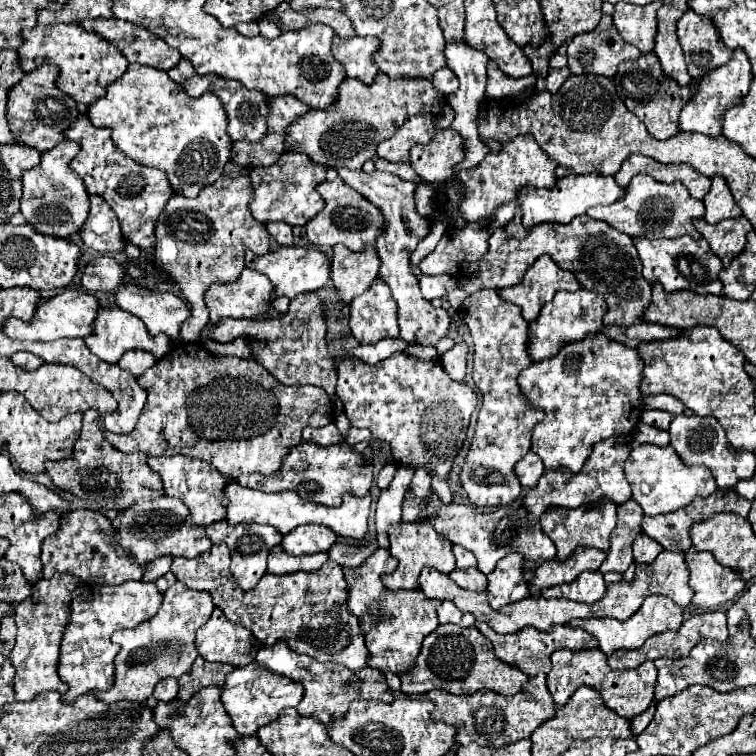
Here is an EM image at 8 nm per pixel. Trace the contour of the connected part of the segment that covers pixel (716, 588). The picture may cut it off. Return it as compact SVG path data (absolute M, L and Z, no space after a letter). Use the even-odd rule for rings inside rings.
M693 546L687 550L687 566L691 570L691 578L689 578L689 586L695 590L693 596L693 604L707 608L707 610L715 610L715 606L721 606L729 600L733 600L739 592L743 592L745 588L745 580L733 570L727 568L723 564L719 564L711 554L707 552L699 552Z

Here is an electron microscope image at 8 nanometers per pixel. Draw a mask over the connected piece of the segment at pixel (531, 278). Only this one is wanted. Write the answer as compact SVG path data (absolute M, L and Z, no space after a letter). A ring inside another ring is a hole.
M539 256L527 270L527 274L521 278L519 284L501 290L501 298L519 306L523 310L523 318L527 322L533 322L541 308L553 300L557 290L577 292L581 284L577 282L575 274L571 270L563 270L551 262L547 256Z

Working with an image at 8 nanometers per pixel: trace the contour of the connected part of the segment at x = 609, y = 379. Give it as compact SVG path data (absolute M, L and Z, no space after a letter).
M591 334L591 338L567 344L557 356L549 360L533 362L529 368L525 368L519 374L517 384L527 404L533 408L541 408L545 412L543 420L537 423L532 431L530 450L543 460L547 470L567 468L573 474L577 474L581 472L583 462L587 460L597 442L607 440L617 432L623 432L629 424L631 430L635 428L635 422L639 422L641 418L641 406L639 406L641 370L643 370L643 360L635 348L611 342L603 334Z

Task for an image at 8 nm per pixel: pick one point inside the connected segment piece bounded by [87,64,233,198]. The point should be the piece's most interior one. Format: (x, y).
(154, 122)

